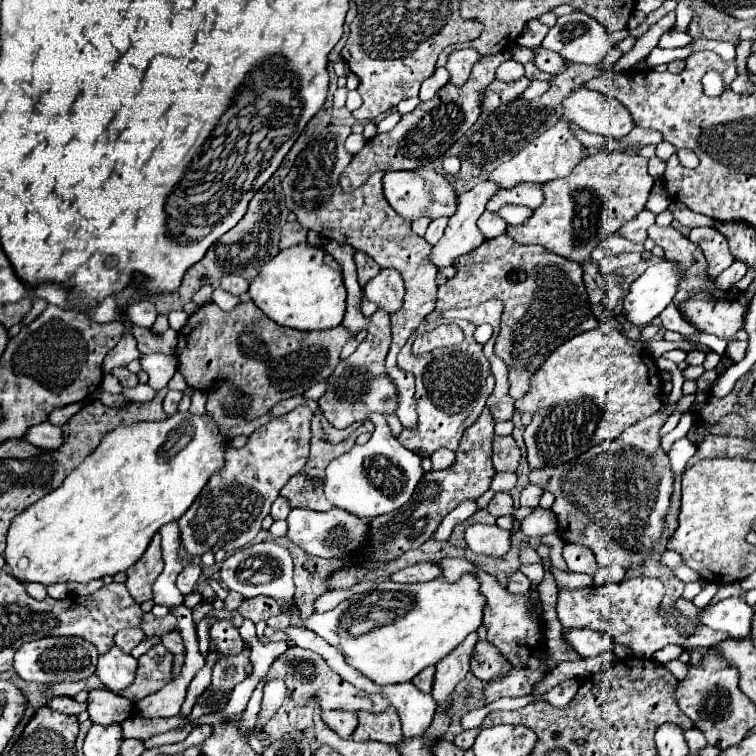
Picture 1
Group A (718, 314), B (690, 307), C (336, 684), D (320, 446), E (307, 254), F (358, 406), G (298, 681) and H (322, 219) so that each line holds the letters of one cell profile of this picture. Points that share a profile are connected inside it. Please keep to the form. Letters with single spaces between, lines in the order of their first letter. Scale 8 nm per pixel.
A B
C G
D
E
F
H

